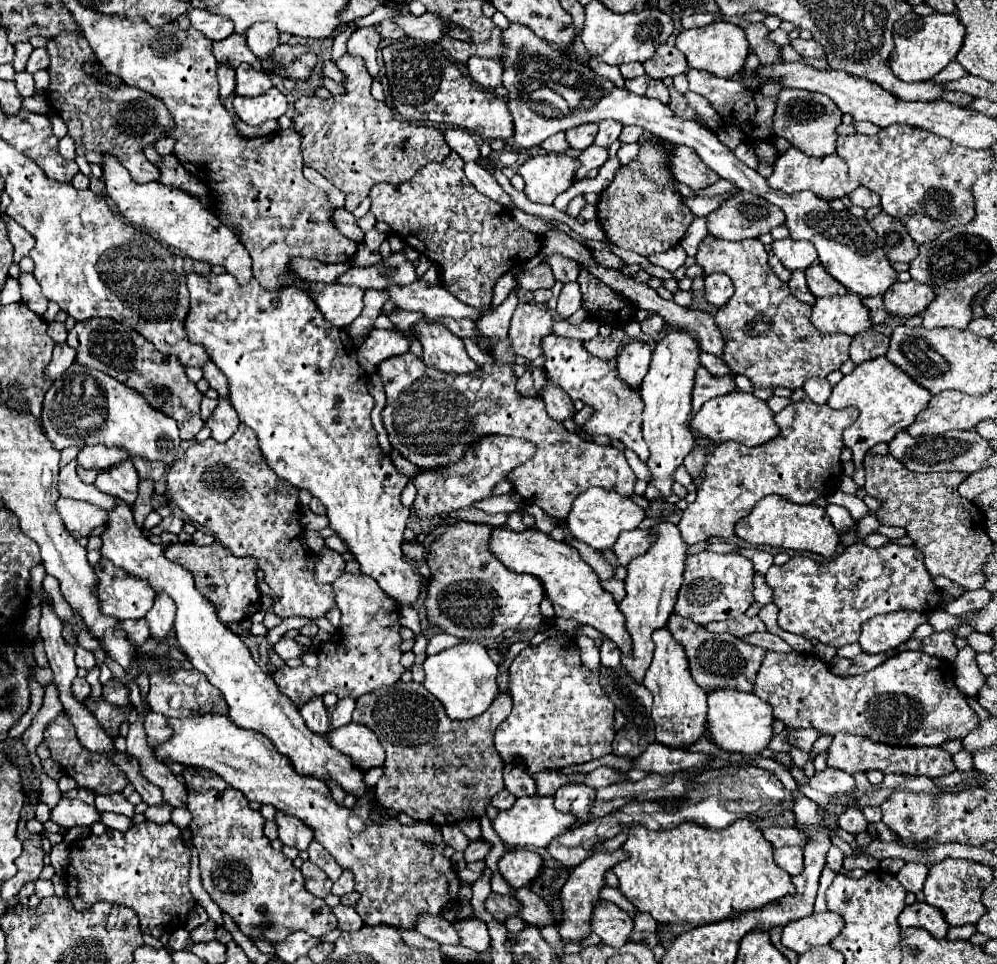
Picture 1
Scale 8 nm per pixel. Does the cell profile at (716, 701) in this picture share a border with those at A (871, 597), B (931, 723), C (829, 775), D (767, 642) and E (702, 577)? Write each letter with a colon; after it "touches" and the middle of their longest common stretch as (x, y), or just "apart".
A: apart
B: touches (766, 702)
C: apart
D: apart
E: apart

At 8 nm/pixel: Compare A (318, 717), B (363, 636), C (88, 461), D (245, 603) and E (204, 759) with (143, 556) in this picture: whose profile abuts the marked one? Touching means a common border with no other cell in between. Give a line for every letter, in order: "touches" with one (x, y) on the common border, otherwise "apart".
A: touches (308, 727)
B: touches (283, 693)
C: apart
D: touches (195, 586)
E: touches (276, 749)

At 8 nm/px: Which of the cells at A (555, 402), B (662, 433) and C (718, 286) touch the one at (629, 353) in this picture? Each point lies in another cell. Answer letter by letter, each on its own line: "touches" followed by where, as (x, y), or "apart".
A: apart
B: touches (647, 370)
C: apart

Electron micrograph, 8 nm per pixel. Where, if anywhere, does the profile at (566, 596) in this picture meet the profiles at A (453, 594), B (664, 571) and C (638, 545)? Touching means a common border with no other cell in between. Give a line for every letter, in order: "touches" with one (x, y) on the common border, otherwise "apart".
A: touches (511, 569)
B: touches (626, 630)
C: apart

